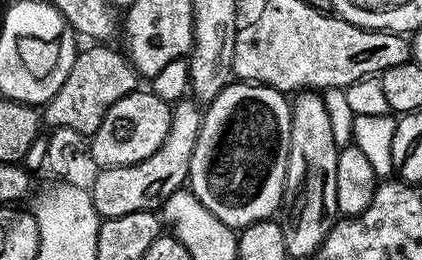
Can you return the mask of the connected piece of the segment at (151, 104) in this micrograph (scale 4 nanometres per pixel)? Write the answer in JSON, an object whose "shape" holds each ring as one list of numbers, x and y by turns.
{"shape":[[135,90,113,104,89,141,91,156,102,168,118,168,121,164,138,164,141,160,147,160,156,154,170,133,171,105,160,99,153,90,142,91]]}

